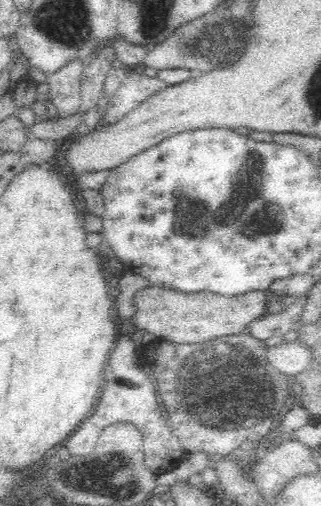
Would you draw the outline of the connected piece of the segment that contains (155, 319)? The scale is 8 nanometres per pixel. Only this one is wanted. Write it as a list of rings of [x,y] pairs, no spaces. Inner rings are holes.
[[[152,286],[147,289],[136,294],[137,309],[131,322],[138,329],[176,343],[196,344],[220,336],[235,335],[245,331],[251,322],[267,313],[267,295],[264,291],[254,291],[232,298],[208,292],[190,296]]]

